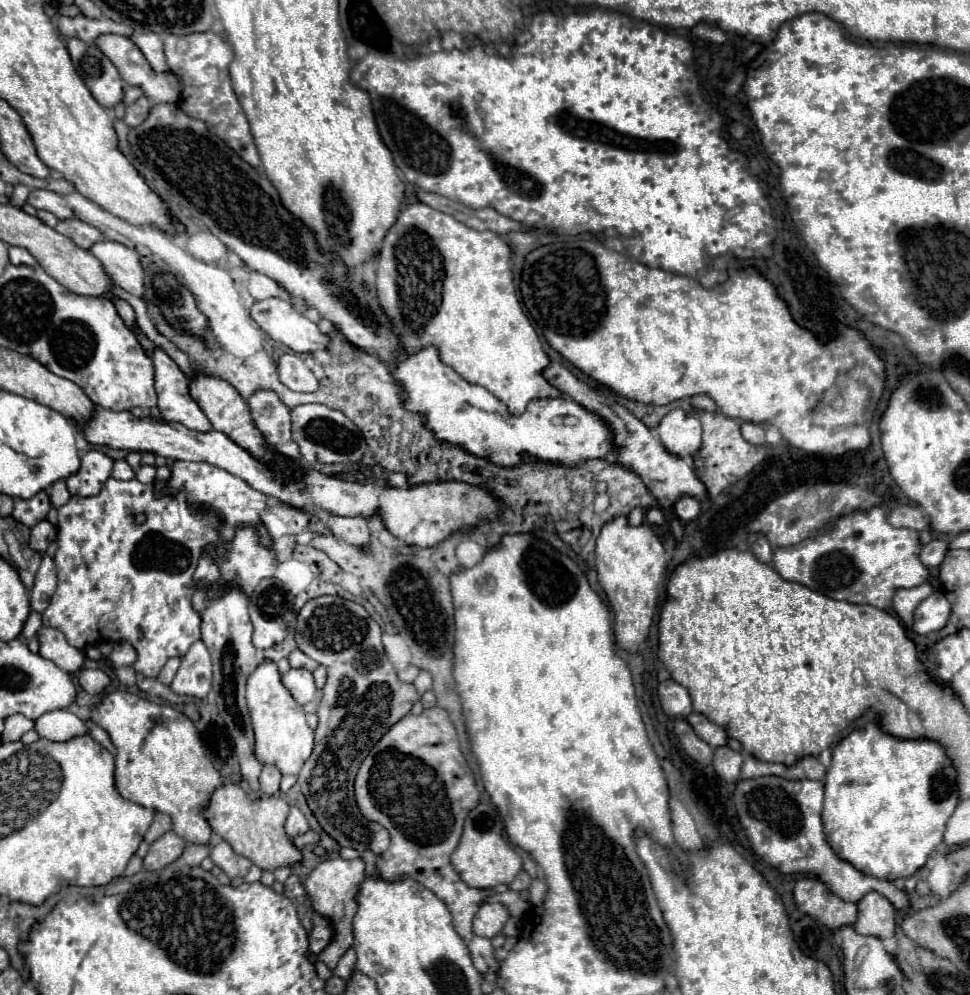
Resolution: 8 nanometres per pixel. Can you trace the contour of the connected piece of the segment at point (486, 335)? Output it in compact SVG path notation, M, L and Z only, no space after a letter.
M421 202L407 204L383 238L375 286L379 302L393 320L393 330L401 338L405 352L417 352L431 344L437 346L439 356L447 366L451 366L463 380L487 388L507 404L511 414L523 414L529 400L561 394L541 374L549 364L549 358L541 348L532 321L523 310L513 284L511 250L499 234L477 232L453 216Z

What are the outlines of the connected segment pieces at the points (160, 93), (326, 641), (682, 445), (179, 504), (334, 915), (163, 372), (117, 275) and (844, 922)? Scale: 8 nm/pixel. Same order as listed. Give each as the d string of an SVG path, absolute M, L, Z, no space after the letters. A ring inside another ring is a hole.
M107 34L107 36L99 36L95 40L97 48L115 64L115 68L119 70L119 74L123 76L123 80L129 84L129 86L139 86L143 90L143 94L151 100L151 104L159 104L159 102L177 102L179 96L181 96L181 90L183 90L183 82L171 74L171 72L163 72L163 74L157 74L153 72L153 68L149 66L147 58L143 56L143 52L125 36L115 36L115 34Z
M319 596L309 600L297 614L295 640L299 650L305 652L309 658L317 660L319 664L323 664L329 674L327 684L323 686L323 698L319 704L319 726L315 730L315 748L311 758L301 768L297 776L297 784L301 786L307 806L311 808L321 828L333 840L337 840L339 846L349 846L359 854L363 854L365 850L371 850L373 854L383 854L389 846L389 834L377 822L367 822L367 828L365 828L365 818L355 804L353 780L363 758L371 752L371 748L379 742L379 738L411 710L413 702L419 700L419 694L413 684L399 682L393 664L387 660L383 652L379 624L357 602L343 600L339 596Z
M677 408L671 410L657 426L659 438L671 454L695 456L702 442L702 428L693 414Z
M109 478L107 484L103 486L103 490L97 496L91 498L81 498L81 496L71 496L71 500L59 508L59 524L57 524L57 554L55 554L55 564L57 564L57 576L59 576L59 584L57 590L47 606L47 610L43 612L43 626L53 626L57 630L61 630L67 638L67 642L79 650L87 648L89 644L97 644L107 640L115 640L115 642L129 642L135 650L137 650L137 662L133 664L133 668L137 672L141 672L147 678L155 678L161 668L165 666L165 662L171 656L183 656L189 646L193 642L197 642L201 638L199 626L201 626L201 616L193 610L191 606L191 594L193 594L193 572L197 568L199 556L201 556L201 548L205 544L217 542L219 540L219 532L217 532L217 518L213 514L205 514L205 512L193 512L185 500L185 492L175 492L173 496L163 488L163 492L159 496L155 496L153 492L153 484L141 484L137 478L133 480L115 480ZM135 514L145 514L145 522L135 522Z
M331 856L323 862L319 862L309 878L305 880L305 890L307 894L311 896L311 902L313 902L313 908L323 914L325 918L331 920L331 926L335 928L335 936L333 936L333 942L319 954L319 960L325 962L331 970L337 966L339 958L345 954L345 950L353 944L353 934L351 934L351 920L357 912L357 894L359 894L359 888L365 880L365 864L361 858L355 858L355 860L343 860L339 856Z
M157 348L153 354L155 392L161 416L169 422L181 422L195 432L211 432L211 422L189 394L189 384L179 366Z
M103 240L93 244L89 252L101 260L105 272L111 276L115 286L121 286L133 296L145 294L145 270L141 266L141 256L135 250L119 242Z
M817 876L799 878L793 888L793 898L803 914L821 920L831 930L851 926L857 918L857 906L835 896Z

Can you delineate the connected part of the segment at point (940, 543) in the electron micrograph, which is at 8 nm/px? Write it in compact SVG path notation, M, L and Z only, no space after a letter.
M931 540L931 542L925 544L923 550L921 550L921 562L923 562L927 568L933 568L933 566L937 568L937 566L943 562L947 550L949 550L949 544L947 544L945 540Z

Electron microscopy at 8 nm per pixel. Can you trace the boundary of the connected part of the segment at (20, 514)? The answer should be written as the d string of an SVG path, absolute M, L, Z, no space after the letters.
M45 492L35 494L29 500L15 500L15 510L13 510L13 518L25 526L35 526L37 522L45 520L47 512L49 512L49 496Z

